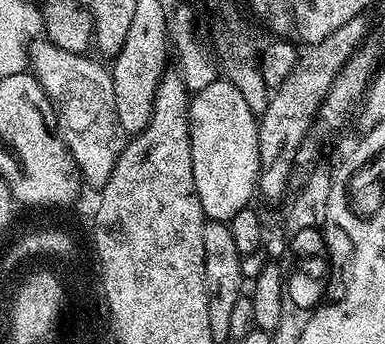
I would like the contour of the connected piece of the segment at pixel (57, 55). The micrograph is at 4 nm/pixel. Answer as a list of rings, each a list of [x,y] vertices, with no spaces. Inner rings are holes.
[[[40,37],[27,51],[30,73],[42,85],[46,97],[56,114],[56,129],[72,154],[76,170],[85,184],[93,189],[104,186],[114,173],[118,157],[122,153],[126,136],[118,121],[118,109],[114,109],[114,81],[112,72],[87,54],[79,55],[66,49],[58,49],[49,39]]]

